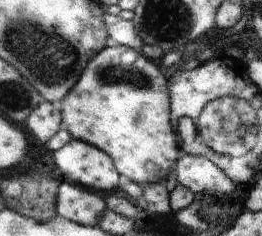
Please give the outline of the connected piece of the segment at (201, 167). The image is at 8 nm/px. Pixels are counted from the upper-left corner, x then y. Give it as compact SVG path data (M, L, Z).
M184 154L175 167L176 179L180 185L195 194L214 190L230 195L234 183L217 164L202 156Z

